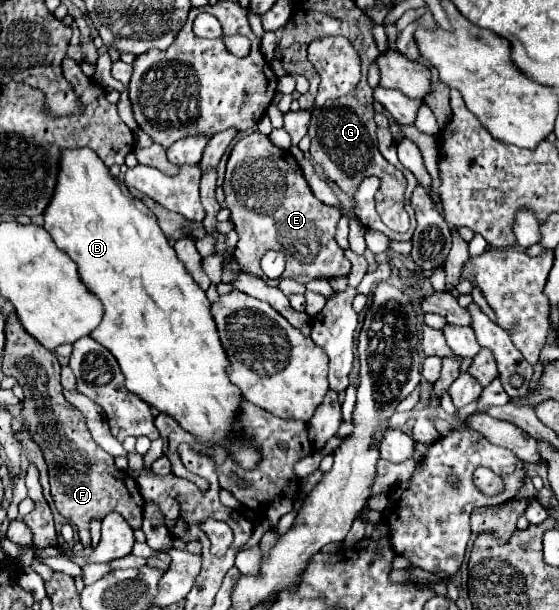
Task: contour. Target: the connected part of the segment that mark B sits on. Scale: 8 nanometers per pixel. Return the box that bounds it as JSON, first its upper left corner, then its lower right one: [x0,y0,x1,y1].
[44,148,262,470]

